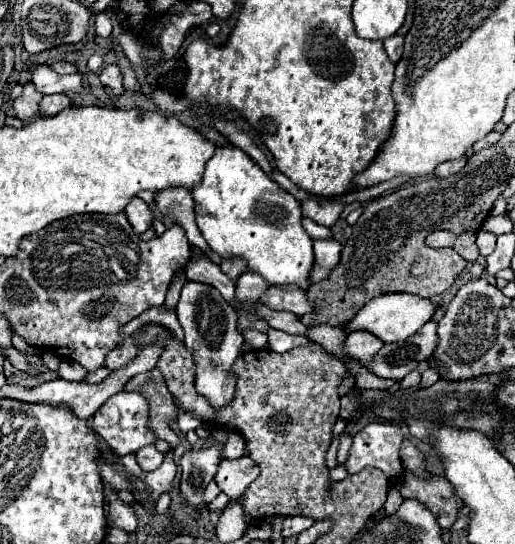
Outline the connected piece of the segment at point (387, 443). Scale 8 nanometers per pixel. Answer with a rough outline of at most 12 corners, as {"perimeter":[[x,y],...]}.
{"perimeter":[[370,423],[352,437],[348,475],[378,467],[404,475],[402,429]]}

